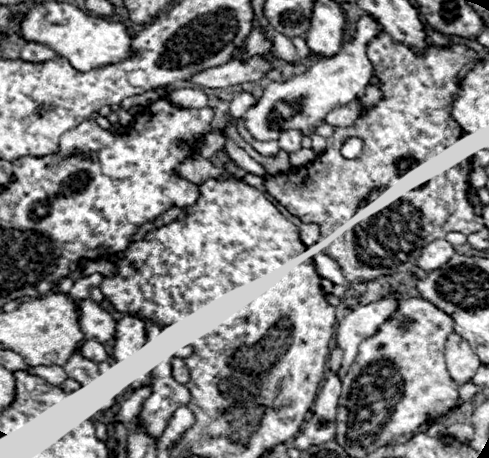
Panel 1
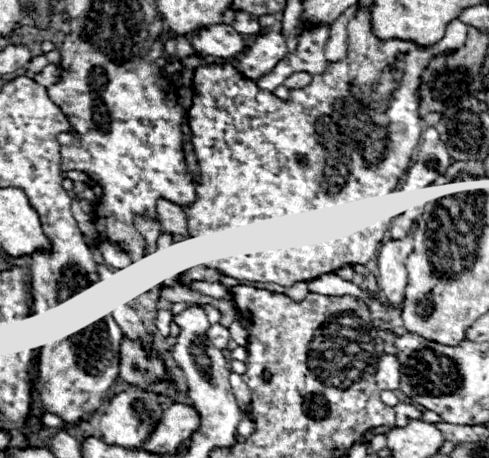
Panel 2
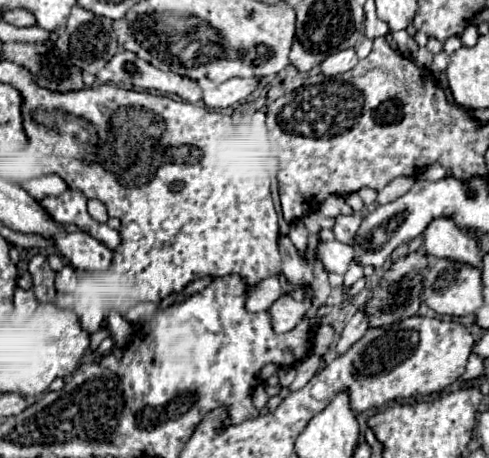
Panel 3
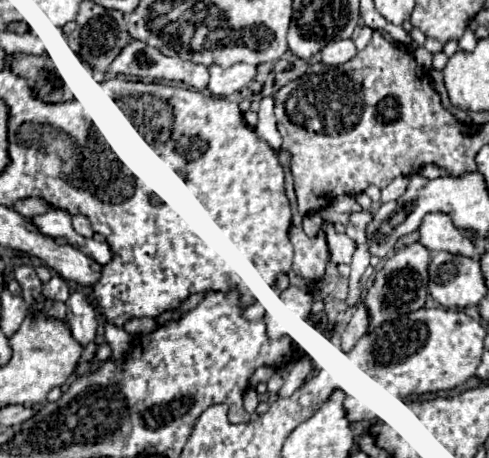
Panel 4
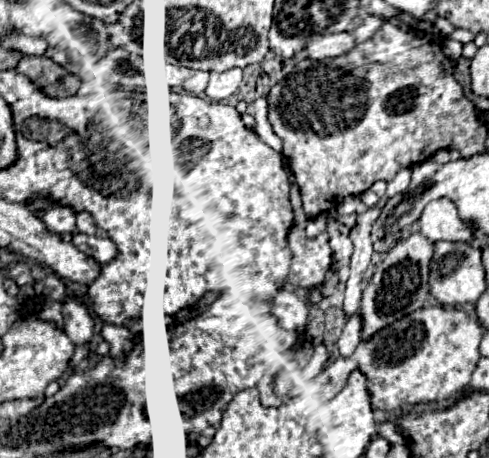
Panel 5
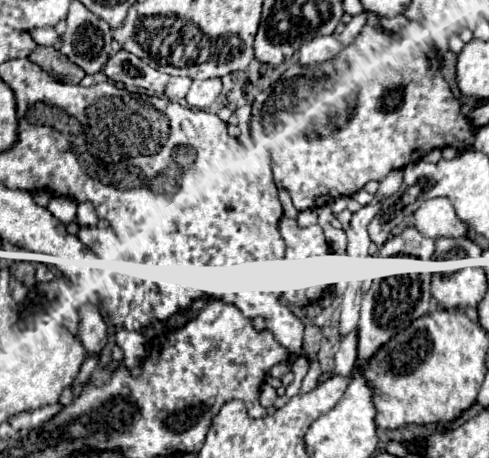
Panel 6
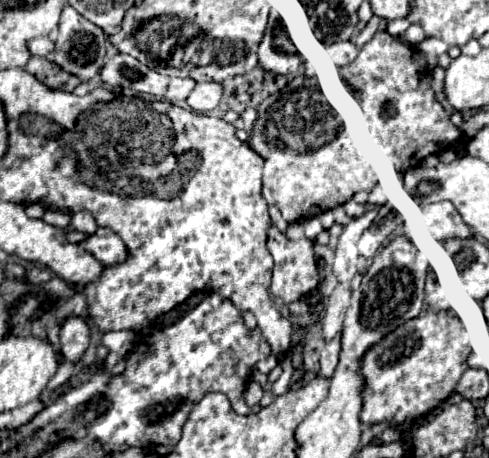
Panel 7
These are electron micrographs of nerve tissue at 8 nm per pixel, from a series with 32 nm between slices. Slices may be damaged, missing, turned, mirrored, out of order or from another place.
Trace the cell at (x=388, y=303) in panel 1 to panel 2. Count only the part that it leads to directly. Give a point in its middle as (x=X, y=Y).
(x=392, y=257)

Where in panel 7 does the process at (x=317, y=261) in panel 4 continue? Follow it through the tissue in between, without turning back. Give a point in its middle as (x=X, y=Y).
(x=296, y=269)

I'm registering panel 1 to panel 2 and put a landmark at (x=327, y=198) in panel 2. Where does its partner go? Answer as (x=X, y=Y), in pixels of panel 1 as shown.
(x=290, y=310)

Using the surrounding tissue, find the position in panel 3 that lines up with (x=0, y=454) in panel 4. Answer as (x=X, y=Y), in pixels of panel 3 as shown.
(x=0, y=444)

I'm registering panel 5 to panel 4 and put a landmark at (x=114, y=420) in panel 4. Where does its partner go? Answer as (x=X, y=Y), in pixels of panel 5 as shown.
(x=112, y=413)

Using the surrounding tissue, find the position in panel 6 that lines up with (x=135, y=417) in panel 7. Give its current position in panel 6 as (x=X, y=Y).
(x=160, y=424)

